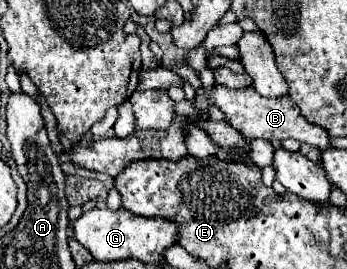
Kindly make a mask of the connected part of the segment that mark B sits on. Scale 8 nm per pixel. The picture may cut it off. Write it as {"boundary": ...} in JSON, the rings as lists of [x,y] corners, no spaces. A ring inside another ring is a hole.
{"boundary":[[[200,86],[196,90],[196,100],[194,100],[194,108],[196,112],[190,114],[188,118],[192,122],[198,122],[200,116],[204,116],[204,120],[210,120],[210,112],[208,106],[214,104],[216,108],[220,108],[226,116],[226,122],[236,128],[240,134],[244,134],[246,138],[264,138],[264,140],[286,140],[286,138],[296,138],[298,142],[306,142],[310,146],[316,146],[318,150],[326,150],[330,136],[310,124],[302,114],[300,108],[296,104],[292,104],[290,98],[264,98],[260,96],[254,88],[244,88],[244,90],[230,90],[224,86],[214,86],[214,88],[204,88]]]}

